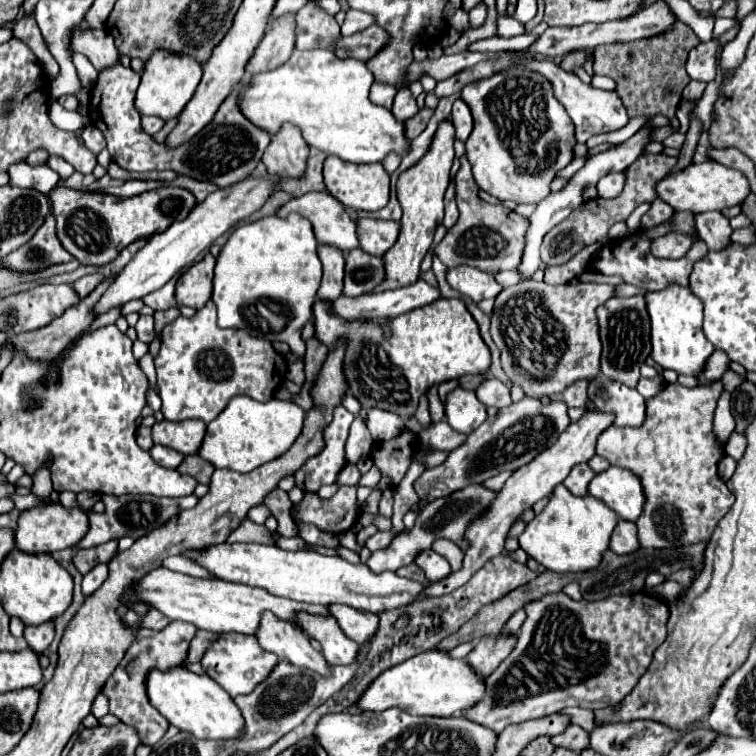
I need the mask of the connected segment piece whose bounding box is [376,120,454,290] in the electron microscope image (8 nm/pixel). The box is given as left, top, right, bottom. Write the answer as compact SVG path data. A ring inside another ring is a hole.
M450 120L440 122L434 132L432 144L426 154L408 170L404 170L398 178L396 192L398 202L404 210L400 220L400 236L396 244L384 254L384 262L388 262L388 280L384 280L376 290L394 290L396 286L408 286L420 278L420 262L432 246L434 230L444 218L444 192L450 184L450 168L454 160L454 124Z

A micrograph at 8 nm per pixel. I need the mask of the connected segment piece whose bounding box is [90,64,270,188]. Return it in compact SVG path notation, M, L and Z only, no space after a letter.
M112 64L98 74L98 80L90 92L90 120L96 128L102 130L112 162L128 172L148 172L148 170L174 170L196 180L214 182L220 188L232 186L248 178L258 162L262 160L264 150L270 144L270 134L252 126L238 108L238 90L232 90L230 96L222 102L214 120L200 130L190 142L176 150L166 150L164 144L156 144L140 126L140 114L134 108L134 94L140 82L140 74L122 64Z

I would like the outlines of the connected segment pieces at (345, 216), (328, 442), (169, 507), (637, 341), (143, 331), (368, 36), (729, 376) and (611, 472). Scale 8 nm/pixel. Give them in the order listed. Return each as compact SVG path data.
M308 192L300 198L292 198L278 210L278 216L286 218L292 212L312 222L318 244L336 246L342 252L360 246L356 220L352 220L346 208L328 192Z
M340 404L334 408L332 422L324 428L324 448L308 458L300 470L296 470L296 486L306 492L318 492L320 486L332 484L338 472L346 464L344 442L354 416Z
M106 494L104 496L106 510L102 514L88 510L90 530L76 548L92 548L92 546L104 544L108 540L118 540L122 536L132 536L134 540L138 540L138 538L150 534L152 530L164 526L172 516L178 516L182 510L194 508L198 502L200 502L200 498L194 494L180 496L180 498L160 498L160 496L152 496L152 494L136 494L136 496L134 494L124 494L124 496Z
M644 296L632 298L610 298L598 310L598 324L600 324L600 340L602 340L602 372L608 378L616 378L626 386L636 386L640 378L640 366L652 352L650 344L650 318L646 310Z
M140 315L135 326L138 339L150 344L155 337L154 318L152 315Z
M370 26L362 32L356 32L348 38L340 36L340 40L336 40L336 50L346 50L348 56L358 58L362 62L366 62L368 58L372 58L388 40L388 34L380 28L380 26Z
M726 370L724 376L722 376L722 384L724 384L724 388L726 388L728 392L732 392L732 390L742 382L742 380L744 380L744 376L736 374L734 370Z
M616 466L596 474L588 486L588 492L610 506L622 520L632 522L636 522L642 514L646 502L642 480L636 478L634 472Z

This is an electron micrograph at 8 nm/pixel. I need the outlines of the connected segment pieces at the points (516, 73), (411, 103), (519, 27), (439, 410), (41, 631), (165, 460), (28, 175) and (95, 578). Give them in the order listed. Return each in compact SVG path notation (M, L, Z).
M504 70L480 82L472 82L464 86L460 96L472 110L474 130L466 142L466 158L472 164L472 174L476 184L488 194L500 200L516 200L516 202L540 202L550 194L550 182L556 172L562 170L572 160L574 126L568 118L564 106L554 98L552 86L548 86L546 78L532 70Z
M400 88L396 98L394 98L394 108L392 108L392 114L400 120L400 122L406 122L408 118L412 118L416 112L418 112L418 104L416 104L416 98L410 94L408 88Z
M496 14L496 36L512 38L512 36L518 36L518 34L524 34L524 24L514 20L512 16Z
M432 386L432 390L428 390L428 400L430 400L430 416L434 422L440 422L446 418L446 408L438 398L438 388Z
M44 622L42 626L26 626L24 638L34 652L44 652L54 640L54 622Z
M154 444L148 452L150 452L150 456L152 456L158 464L162 464L164 468L176 468L176 466L182 462L182 458L184 458L180 452L172 450L172 448L168 448L168 446L160 446L160 444Z
M16 162L8 168L10 174L10 184L12 186L20 186L20 188L34 188L34 190L42 190L44 194L48 194L56 182L60 180L60 176L48 168L48 166L30 166L28 162Z
M96 564L88 574L84 574L82 578L82 594L90 596L94 590L100 588L100 584L106 580L108 576L108 564Z

